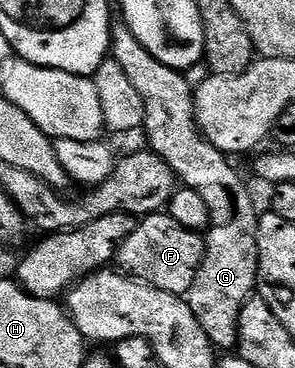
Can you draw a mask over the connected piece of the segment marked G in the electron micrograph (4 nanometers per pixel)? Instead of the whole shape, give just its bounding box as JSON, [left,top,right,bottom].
[114,35,260,350]

